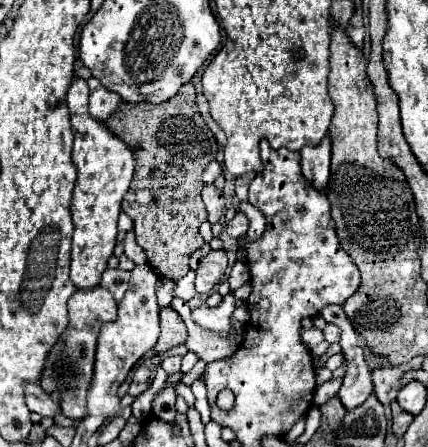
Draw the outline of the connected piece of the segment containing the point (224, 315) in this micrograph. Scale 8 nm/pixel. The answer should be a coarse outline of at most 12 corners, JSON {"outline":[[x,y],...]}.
{"outline":[[227,294],[217,308],[195,308],[193,320],[217,336],[234,336],[235,298]]}

